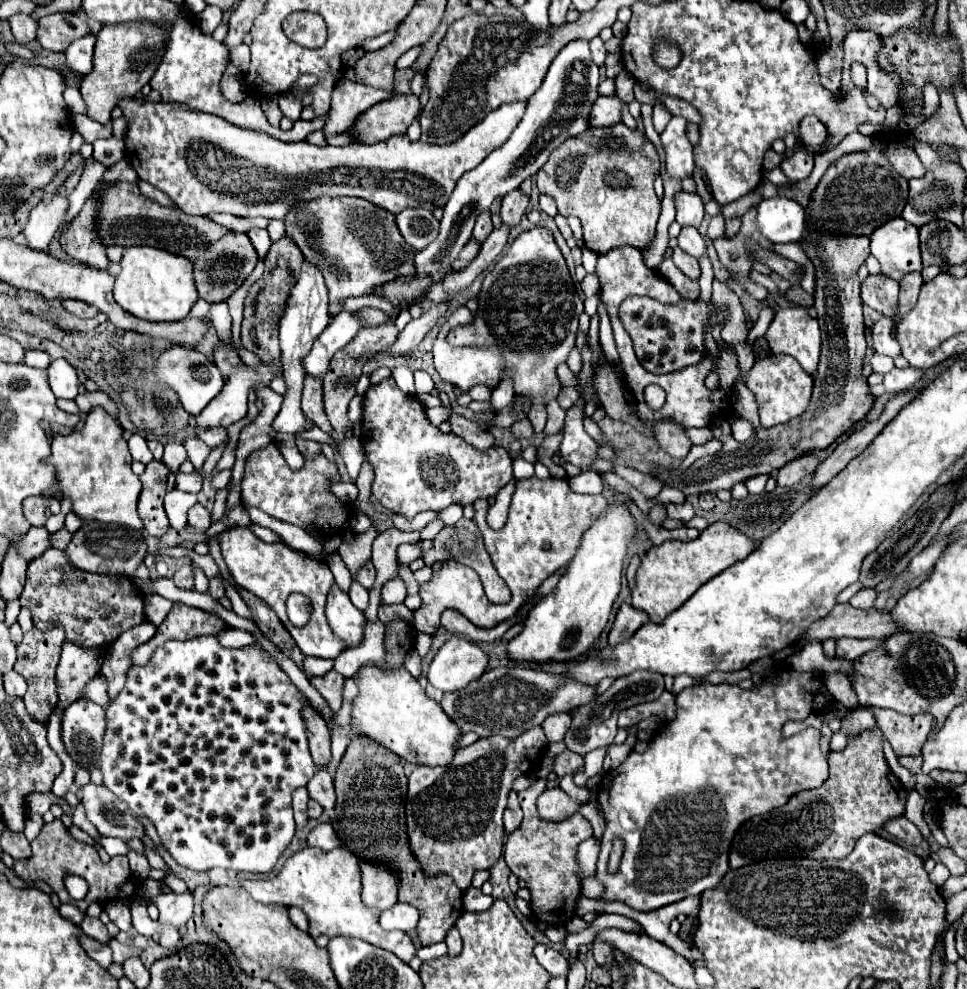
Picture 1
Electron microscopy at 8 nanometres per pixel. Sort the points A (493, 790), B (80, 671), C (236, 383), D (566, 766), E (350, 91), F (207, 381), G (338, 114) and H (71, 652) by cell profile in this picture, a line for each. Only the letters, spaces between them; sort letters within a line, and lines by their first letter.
A
B H
C
D
E G
F

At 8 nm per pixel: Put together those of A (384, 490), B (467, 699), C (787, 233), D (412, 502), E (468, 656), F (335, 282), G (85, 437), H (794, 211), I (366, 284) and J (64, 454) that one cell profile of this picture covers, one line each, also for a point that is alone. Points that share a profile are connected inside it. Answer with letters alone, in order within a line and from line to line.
A D
B
C H
E
F I
G J

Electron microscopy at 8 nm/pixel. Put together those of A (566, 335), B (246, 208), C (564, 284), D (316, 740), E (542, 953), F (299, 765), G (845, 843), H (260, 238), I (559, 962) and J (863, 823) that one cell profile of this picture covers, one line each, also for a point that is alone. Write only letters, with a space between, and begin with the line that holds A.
A C
B
D
E I
F
G J
H

